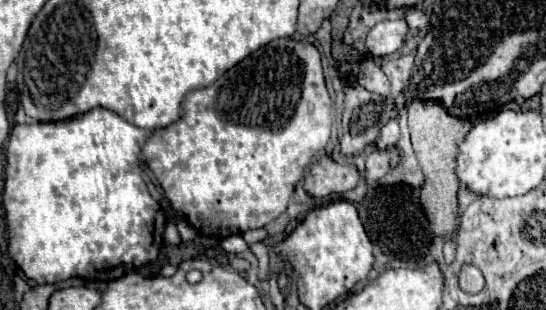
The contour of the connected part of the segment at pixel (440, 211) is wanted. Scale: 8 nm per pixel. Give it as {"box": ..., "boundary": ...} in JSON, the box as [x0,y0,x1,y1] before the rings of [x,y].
{"box":[408,102,470,238],"boundary":[[[412,102],[408,106],[408,126],[412,134],[412,146],[426,178],[420,190],[420,202],[430,223],[432,238],[452,236],[458,228],[456,220],[458,220],[460,180],[456,176],[456,158],[460,144],[466,140],[466,134],[470,132],[468,124],[470,122],[460,122],[458,118],[444,114],[444,108],[436,102]]]}

